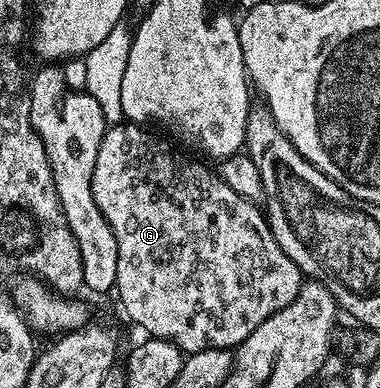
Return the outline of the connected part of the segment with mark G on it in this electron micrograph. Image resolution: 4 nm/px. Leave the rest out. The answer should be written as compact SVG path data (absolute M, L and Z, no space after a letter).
M121 122L115 126L107 127L104 138L100 142L100 150L96 154L96 170L92 170L92 198L96 206L100 206L100 214L112 226L112 234L116 234L116 282L114 288L118 292L118 300L126 311L126 316L134 324L139 324L146 331L145 335L160 340L170 340L175 346L181 348L183 353L199 352L205 348L237 349L239 344L260 326L272 314L284 310L288 302L296 298L301 290L304 277L296 262L280 250L276 238L270 232L263 209L255 201L245 200L228 182L224 182L213 167L201 164L198 160L189 160L186 156L174 152L174 148L166 140L150 133L149 127L133 122Z

